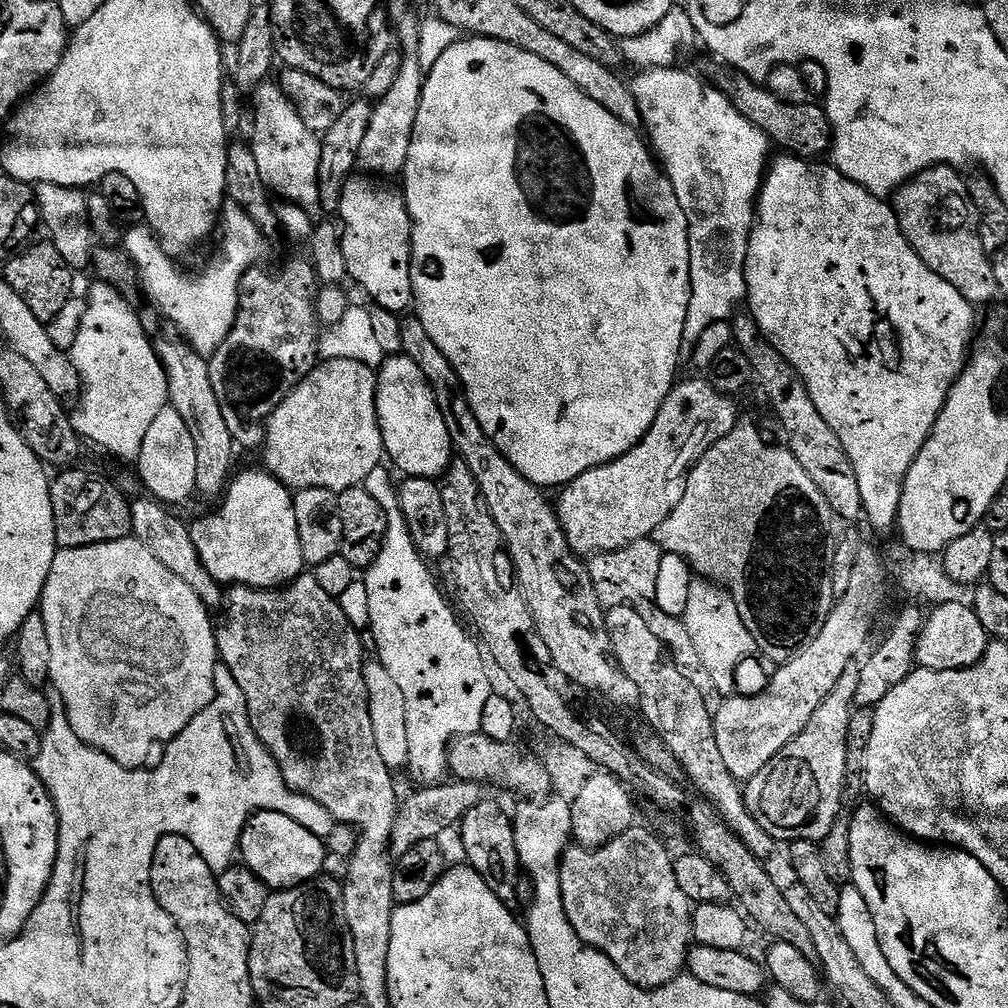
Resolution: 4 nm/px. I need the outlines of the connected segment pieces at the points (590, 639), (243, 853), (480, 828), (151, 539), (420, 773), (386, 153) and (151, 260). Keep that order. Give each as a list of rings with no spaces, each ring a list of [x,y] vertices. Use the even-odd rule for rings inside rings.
[[[415,318],[401,319],[403,355],[408,356],[426,374],[430,386],[434,390],[434,398],[438,398],[438,410],[442,410],[442,418],[446,418],[446,430],[450,430],[450,438],[455,455],[466,462],[470,468],[474,479],[481,487],[483,498],[489,506],[490,514],[493,515],[494,522],[498,524],[501,531],[504,545],[508,548],[508,553],[512,559],[512,569],[516,571],[516,582],[521,592],[524,593],[526,602],[530,606],[530,614],[534,618],[534,626],[538,626],[538,634],[542,634],[542,642],[546,642],[546,647],[550,650],[550,658],[566,674],[566,678],[574,681],[577,688],[585,693],[593,692],[596,696],[601,696],[612,708],[636,708],[642,704],[642,690],[634,686],[634,682],[628,673],[619,664],[616,656],[616,649],[611,640],[610,633],[607,632],[606,609],[598,602],[598,596],[594,592],[594,584],[591,582],[588,573],[588,564],[581,557],[572,551],[568,544],[568,539],[564,533],[564,527],[560,524],[560,518],[556,515],[553,501],[547,500],[545,489],[532,484],[490,442],[486,430],[474,418],[474,410],[468,404],[468,399],[464,397],[464,387],[460,385],[458,374],[454,366],[434,346],[430,334],[422,327],[422,322]]]
[[[253,812],[248,825],[242,830],[238,849],[239,859],[270,890],[297,888],[308,880],[315,880],[325,871],[324,863],[330,860],[330,853],[321,837],[310,834],[306,826],[298,826],[294,818],[277,812]]]
[[[485,798],[464,815],[464,819],[458,825],[464,858],[467,867],[482,874],[482,882],[498,894],[498,898],[509,906],[515,905],[516,887],[520,884],[522,869],[518,858],[518,842],[516,841],[516,826],[511,815],[504,813],[500,804],[495,804],[491,798]]]
[[[143,499],[131,501],[132,536],[141,540],[146,546],[146,550],[150,550],[150,554],[154,554],[154,558],[158,558],[158,562],[162,562],[162,566],[174,570],[174,574],[178,574],[178,578],[182,578],[182,582],[186,582],[186,586],[190,586],[190,590],[194,590],[194,594],[198,594],[198,598],[202,598],[202,602],[209,610],[219,609],[222,604],[222,585],[202,566],[201,559],[194,550],[193,539],[190,538],[189,525],[183,524],[172,513],[175,511],[169,510],[159,500]]]
[[[399,506],[385,507],[386,514],[386,538],[382,542],[382,550],[378,554],[378,558],[363,573],[362,579],[366,586],[366,594],[370,598],[370,633],[372,632],[372,640],[376,643],[375,655],[378,657],[382,666],[386,666],[386,670],[390,670],[390,674],[394,677],[399,688],[402,689],[402,695],[406,698],[406,734],[410,737],[410,754],[408,755],[408,768],[410,772],[416,775],[416,784],[427,786],[429,784],[441,783],[449,775],[448,770],[448,750],[459,736],[472,736],[475,732],[480,731],[482,726],[482,710],[485,709],[486,700],[492,695],[489,679],[485,675],[485,667],[483,666],[483,656],[481,645],[474,639],[473,633],[460,625],[461,617],[458,615],[457,609],[448,605],[448,600],[444,597],[442,589],[436,585],[436,580],[432,577],[429,561],[420,555],[420,552],[414,546],[414,538],[412,531],[408,528],[406,518],[402,514]]]
[[[404,12],[397,20],[396,17],[394,20],[394,36],[404,53],[402,70],[398,74],[398,82],[394,82],[390,94],[375,101],[358,163],[365,173],[377,178],[399,177],[406,166],[406,158],[410,150],[414,122],[418,118],[418,106],[422,98],[426,75],[422,70],[419,58],[420,26],[421,21],[416,20],[416,16],[412,12]]]
[[[226,202],[221,208],[220,235],[222,246],[220,252],[207,264],[206,268],[191,277],[176,266],[177,261],[161,246],[156,233],[147,224],[131,225],[123,235],[122,246],[133,262],[133,267],[142,278],[145,294],[159,306],[161,312],[176,325],[175,329],[189,342],[200,356],[210,358],[222,346],[237,320],[238,298],[240,297],[241,278],[251,269],[261,265],[268,252],[267,235],[237,204]]]

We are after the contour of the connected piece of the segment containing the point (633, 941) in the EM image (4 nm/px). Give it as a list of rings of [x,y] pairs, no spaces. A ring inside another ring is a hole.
[[[633,826],[627,828],[622,834],[618,834],[618,838],[614,838],[610,842],[606,842],[600,848],[584,848],[581,844],[573,843],[564,852],[564,857],[560,860],[560,881],[562,882],[562,902],[566,910],[566,918],[570,918],[570,926],[574,926],[574,930],[578,934],[578,938],[582,938],[582,942],[586,942],[592,948],[597,948],[602,954],[606,954],[606,958],[610,958],[610,962],[614,962],[614,966],[618,966],[618,970],[622,970],[622,974],[630,981],[634,982],[634,986],[639,988],[661,988],[666,986],[677,976],[685,971],[688,963],[688,950],[693,947],[692,939],[692,914],[694,905],[690,898],[686,898],[686,893],[678,886],[678,878],[674,875],[674,866],[672,865],[673,853],[668,853],[668,848],[655,836],[652,832],[647,832],[641,826]]]

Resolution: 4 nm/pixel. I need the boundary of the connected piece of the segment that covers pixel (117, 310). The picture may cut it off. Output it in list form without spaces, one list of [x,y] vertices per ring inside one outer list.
[[[102,279],[95,281],[96,285],[86,293],[88,305],[82,318],[82,326],[78,330],[78,338],[74,338],[71,350],[72,365],[76,368],[80,380],[78,401],[80,409],[71,413],[72,429],[77,436],[105,448],[112,456],[120,460],[139,461],[142,441],[146,438],[154,418],[169,407],[168,383],[166,370],[156,353],[155,343],[144,333],[136,312],[124,301],[125,293],[107,284]]]

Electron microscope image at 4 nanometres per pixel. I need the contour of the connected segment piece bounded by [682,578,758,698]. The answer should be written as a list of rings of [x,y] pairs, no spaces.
[[[694,578],[690,582],[690,594],[682,619],[699,659],[706,666],[718,691],[724,698],[731,697],[736,692],[734,674],[738,665],[758,652],[754,634],[746,630],[746,622],[742,622],[742,614],[738,614],[738,602],[734,602],[731,594],[720,585],[703,578]]]

